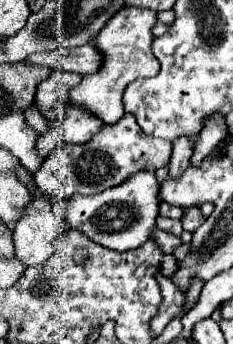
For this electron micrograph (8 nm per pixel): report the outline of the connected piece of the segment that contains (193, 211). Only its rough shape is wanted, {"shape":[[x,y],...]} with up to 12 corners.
{"shape":[[199,207],[185,209],[183,229],[193,233],[205,219]]}

